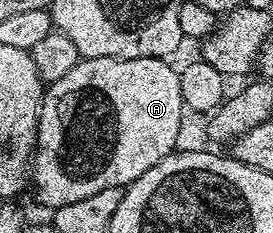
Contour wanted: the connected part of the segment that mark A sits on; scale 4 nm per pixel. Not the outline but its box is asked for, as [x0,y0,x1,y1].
[33,58,185,211]

